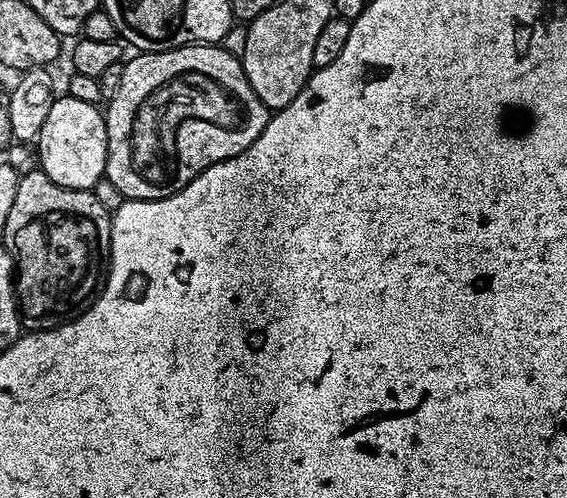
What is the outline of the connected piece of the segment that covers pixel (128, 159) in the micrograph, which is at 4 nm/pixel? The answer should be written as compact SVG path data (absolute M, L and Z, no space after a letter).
M222 45L178 46L175 50L162 50L156 54L139 52L134 56L136 58L129 59L130 57L128 57L126 59L121 84L117 84L117 92L106 103L107 110L105 106L107 120L107 172L105 177L123 193L124 199L152 202L158 198L173 196L181 188L188 186L205 168L245 152L245 148L249 148L249 144L253 144L253 140L257 140L257 136L261 136L261 132L266 128L269 117L267 105L259 99L257 92L253 92L253 88L243 71L242 61L223 49Z

